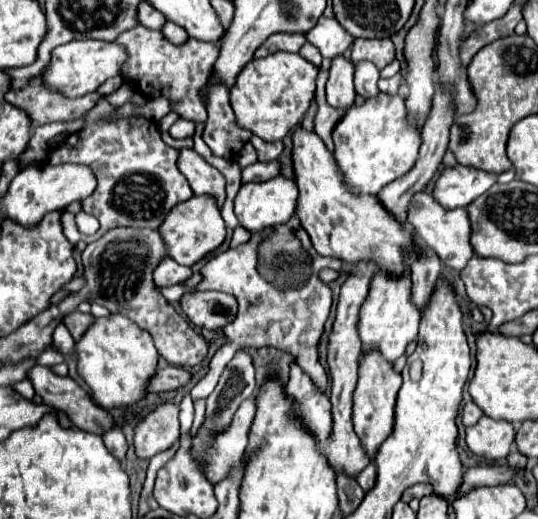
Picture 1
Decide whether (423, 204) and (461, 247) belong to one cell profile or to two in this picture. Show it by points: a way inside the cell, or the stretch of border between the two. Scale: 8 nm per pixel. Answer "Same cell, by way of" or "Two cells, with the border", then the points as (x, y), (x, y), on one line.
Same cell, by way of (438, 226)

